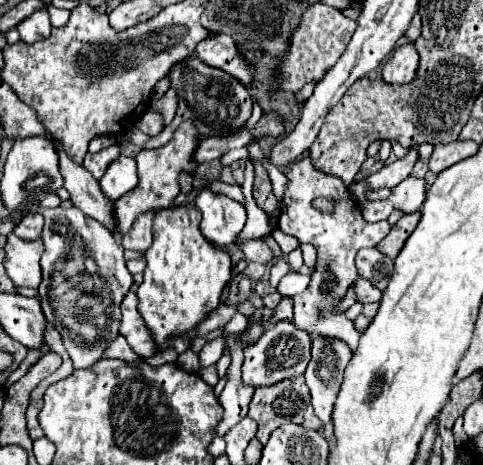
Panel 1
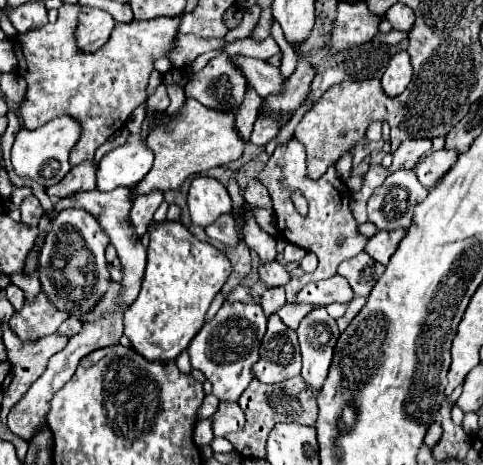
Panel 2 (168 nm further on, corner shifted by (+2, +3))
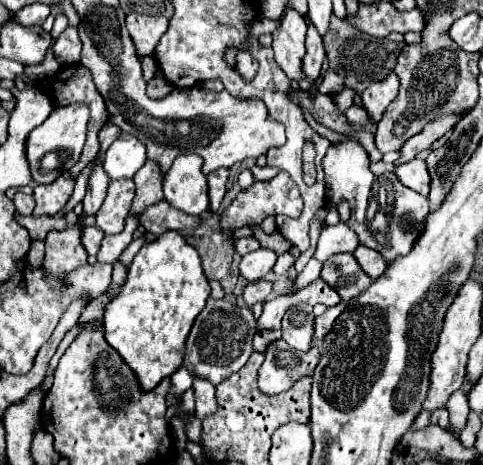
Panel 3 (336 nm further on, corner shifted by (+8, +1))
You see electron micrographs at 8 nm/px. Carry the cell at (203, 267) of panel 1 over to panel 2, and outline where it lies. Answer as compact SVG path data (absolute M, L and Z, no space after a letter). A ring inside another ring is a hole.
M178 221L150 223L148 235L148 265L142 289L124 313L124 335L148 361L174 361L202 329L212 299L232 273L232 263L210 243L198 241Z

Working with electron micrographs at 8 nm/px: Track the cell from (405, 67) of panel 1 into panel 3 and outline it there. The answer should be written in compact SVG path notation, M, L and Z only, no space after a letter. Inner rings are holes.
M390 73L384 81L374 81L370 83L364 93L362 93L362 105L366 109L366 113L370 115L372 121L380 121L386 107L396 99L398 95L398 77L396 73Z

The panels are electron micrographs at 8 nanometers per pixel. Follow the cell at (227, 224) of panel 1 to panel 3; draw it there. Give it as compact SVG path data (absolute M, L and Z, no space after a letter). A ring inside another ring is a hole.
M178 155L174 159L164 175L164 199L188 215L202 215L208 209L208 185L198 155Z

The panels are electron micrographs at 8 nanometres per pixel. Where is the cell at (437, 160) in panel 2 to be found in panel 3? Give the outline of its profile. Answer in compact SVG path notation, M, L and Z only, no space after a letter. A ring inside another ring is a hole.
M412 159L408 163L402 163L396 167L396 177L400 183L404 183L408 189L420 193L420 195L428 195L430 191L430 175L426 169L426 161L424 159Z

